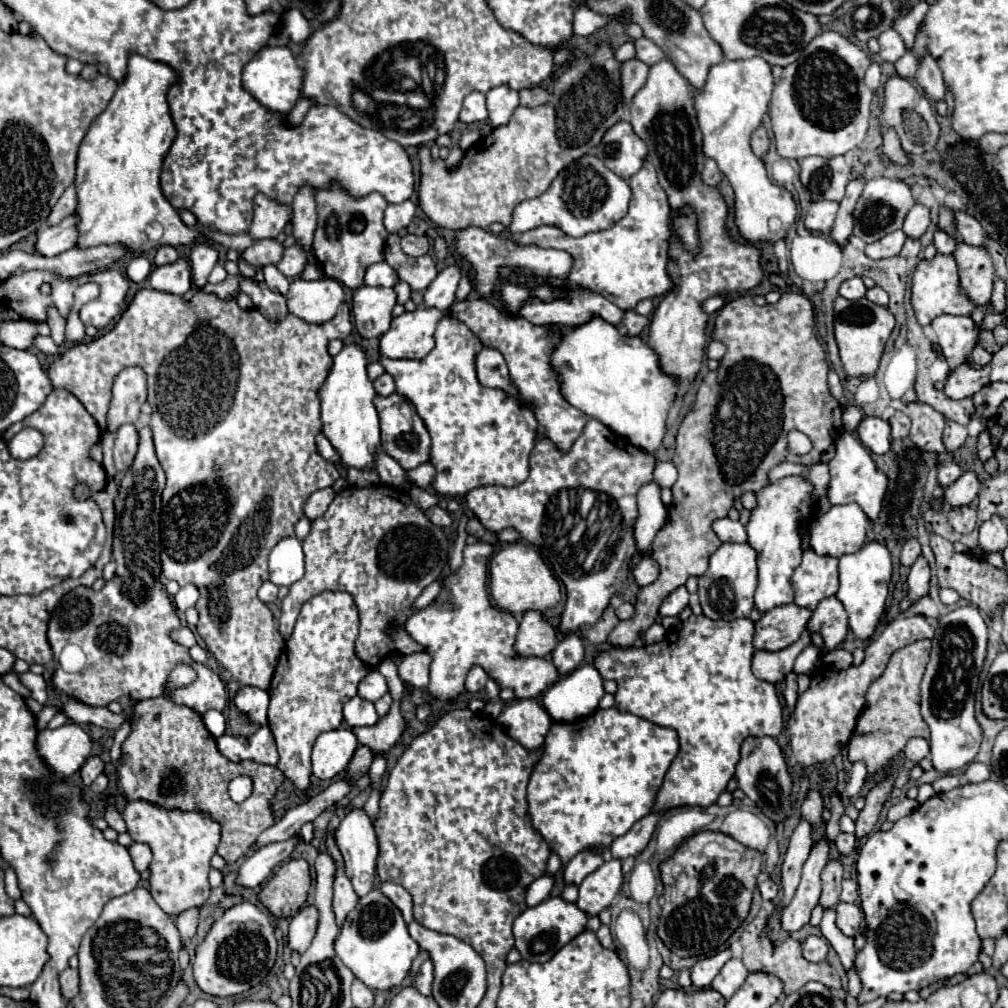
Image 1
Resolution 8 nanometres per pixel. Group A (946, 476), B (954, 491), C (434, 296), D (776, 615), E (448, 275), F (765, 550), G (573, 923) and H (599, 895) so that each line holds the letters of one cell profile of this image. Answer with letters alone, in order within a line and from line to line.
A
B
C E
D
F
G
H

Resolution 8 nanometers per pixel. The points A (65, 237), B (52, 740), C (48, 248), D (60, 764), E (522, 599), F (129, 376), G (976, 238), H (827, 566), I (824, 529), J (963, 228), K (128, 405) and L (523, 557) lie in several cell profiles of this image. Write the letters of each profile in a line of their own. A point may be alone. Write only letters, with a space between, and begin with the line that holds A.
A C
B D
E L
F K
G J
H
I

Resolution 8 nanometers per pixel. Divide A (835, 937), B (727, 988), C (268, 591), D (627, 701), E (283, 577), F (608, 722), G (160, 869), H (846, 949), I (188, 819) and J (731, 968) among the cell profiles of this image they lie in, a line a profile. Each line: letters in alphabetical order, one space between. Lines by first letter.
A H
B J
C
D
E
F
G I

